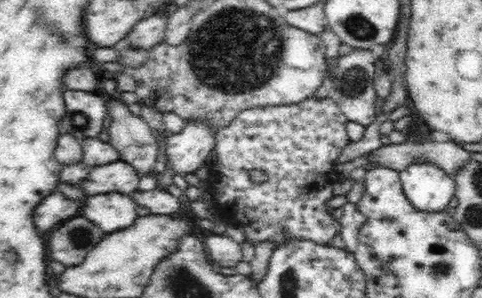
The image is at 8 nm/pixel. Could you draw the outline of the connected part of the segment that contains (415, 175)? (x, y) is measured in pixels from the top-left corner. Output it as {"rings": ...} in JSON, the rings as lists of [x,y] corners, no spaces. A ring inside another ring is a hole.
{"rings":[[[417,160],[400,171],[405,196],[413,207],[427,212],[443,212],[454,197],[454,179],[429,160]]]}

